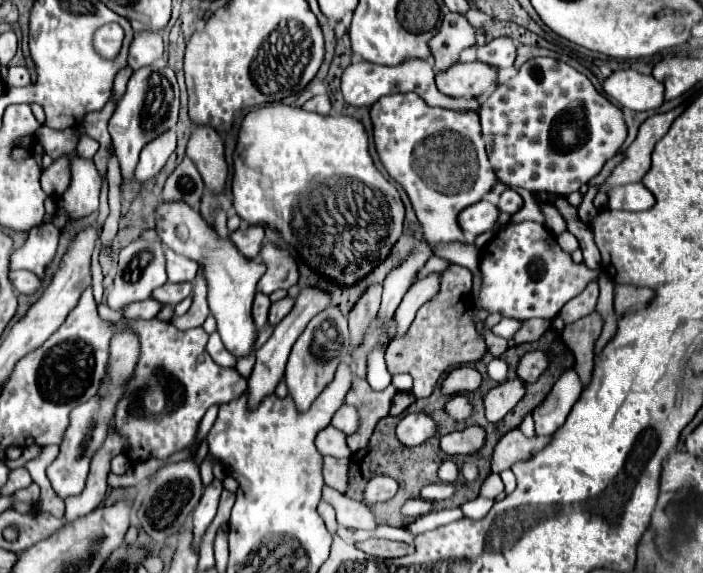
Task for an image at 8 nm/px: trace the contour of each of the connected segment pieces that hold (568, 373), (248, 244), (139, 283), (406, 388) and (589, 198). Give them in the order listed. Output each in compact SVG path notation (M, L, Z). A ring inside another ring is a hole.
M573 368L565 370L559 376L559 380L553 384L545 402L533 412L535 434L551 436L559 426L563 426L581 390L583 390L583 384L579 380L579 374Z
M241 226L239 230L231 232L229 240L235 244L235 248L247 258L257 258L259 250L261 250L261 242L263 242L265 230L261 226Z
M131 242L119 254L119 266L113 286L107 292L107 306L115 312L123 312L131 302L141 302L151 298L153 290L167 282L163 266L163 244L161 242Z
M407 372L393 376L393 386L395 386L399 392L411 392L411 384L413 384L413 380L411 380L411 376L409 376Z
M598 186L589 187L581 202L581 206L579 206L579 210L577 210L577 212L579 212L579 218L581 218L583 222L589 222L589 220L597 214L597 208L593 206L593 199L598 192L598 188Z

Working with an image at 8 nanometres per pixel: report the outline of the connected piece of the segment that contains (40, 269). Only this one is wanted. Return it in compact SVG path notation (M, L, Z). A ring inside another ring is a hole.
M39 224L29 230L25 244L11 254L11 270L29 270L35 276L43 278L45 268L53 262L57 252L61 230L53 224Z

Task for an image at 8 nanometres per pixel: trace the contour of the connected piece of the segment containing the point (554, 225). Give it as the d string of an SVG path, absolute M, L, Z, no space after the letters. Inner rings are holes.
M541 204L541 210L543 210L545 218L547 218L547 228L549 228L555 236L559 236L559 234L563 234L563 232L567 230L567 224L565 224L563 216L555 210L553 204Z

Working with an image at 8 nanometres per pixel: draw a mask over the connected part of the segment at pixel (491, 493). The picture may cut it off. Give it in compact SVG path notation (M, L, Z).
M491 474L491 476L483 482L483 486L481 486L481 496L485 496L485 498L495 498L495 496L501 494L501 492L503 492L503 482L501 482L499 474Z

